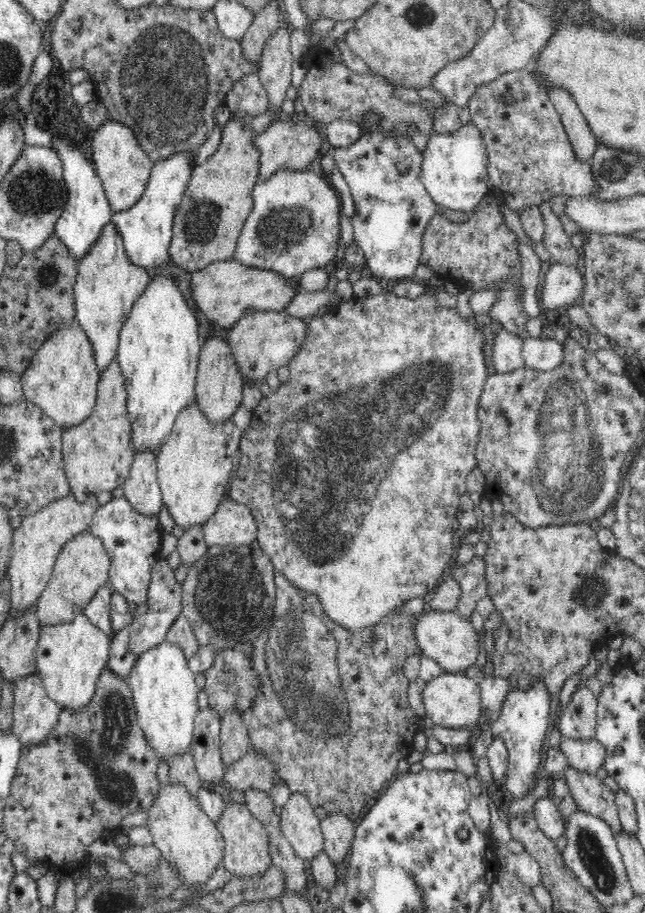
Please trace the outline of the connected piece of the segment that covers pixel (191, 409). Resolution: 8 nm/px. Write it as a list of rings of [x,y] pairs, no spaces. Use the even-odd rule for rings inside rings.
[[[195,401],[188,403],[186,408],[179,412],[174,428],[166,437],[166,442],[162,444],[159,455],[157,456],[157,479],[161,485],[161,495],[168,511],[172,514],[176,525],[181,526],[185,532],[192,526],[204,526],[217,506],[228,497],[228,484],[232,478],[232,457],[238,450],[238,444],[241,442],[242,432],[234,424],[233,420],[225,420],[213,424],[201,406]]]

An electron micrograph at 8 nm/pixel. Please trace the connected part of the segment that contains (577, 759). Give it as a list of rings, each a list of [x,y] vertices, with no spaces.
[[[562,736],[560,747],[562,753],[566,755],[567,766],[578,771],[595,774],[606,760],[606,749],[596,738],[578,740]]]

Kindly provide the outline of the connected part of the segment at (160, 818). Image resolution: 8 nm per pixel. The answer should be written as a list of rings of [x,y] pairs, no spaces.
[[[182,783],[160,785],[147,813],[145,826],[149,829],[153,844],[161,850],[161,856],[166,857],[169,865],[183,875],[183,887],[194,885],[198,889],[198,884],[201,888],[217,866],[222,865],[224,840],[217,823],[202,810],[197,797],[192,797]]]

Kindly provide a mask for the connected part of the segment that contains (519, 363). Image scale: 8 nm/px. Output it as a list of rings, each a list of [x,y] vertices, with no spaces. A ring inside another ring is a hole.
[[[495,328],[492,336],[492,366],[498,373],[506,374],[525,366],[522,358],[524,339],[509,334],[503,328]]]

